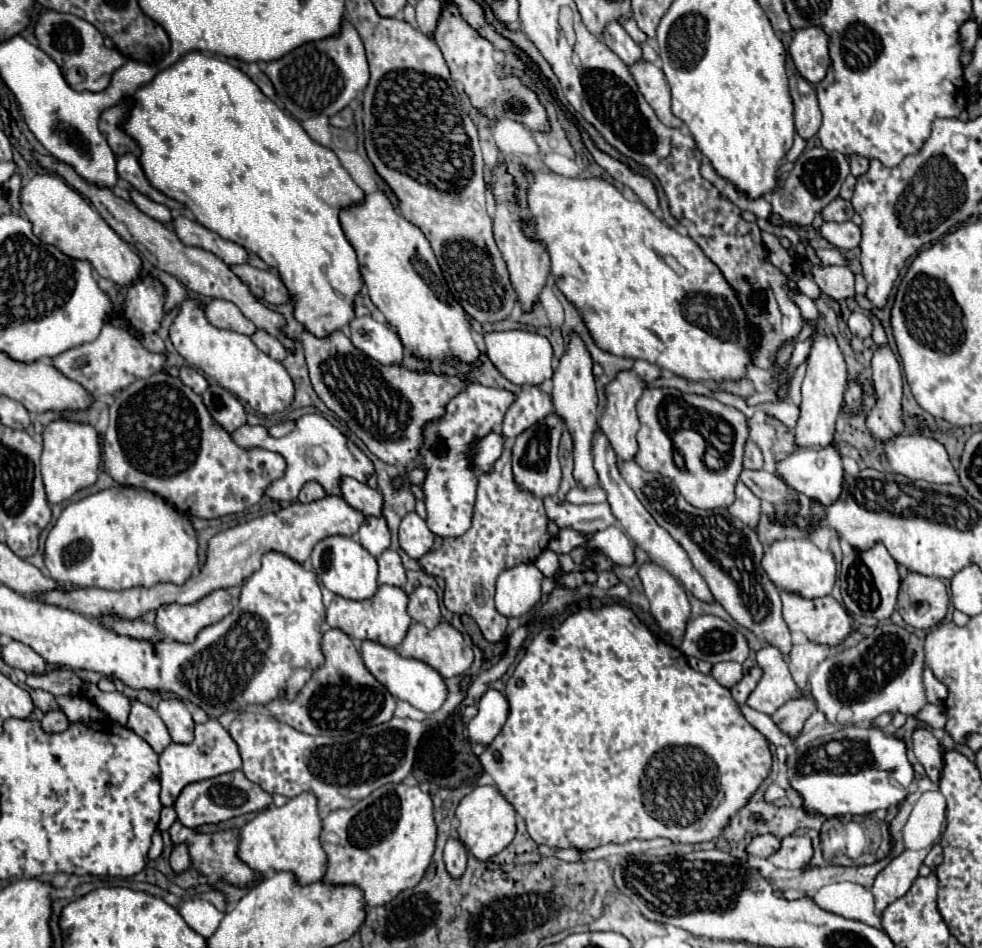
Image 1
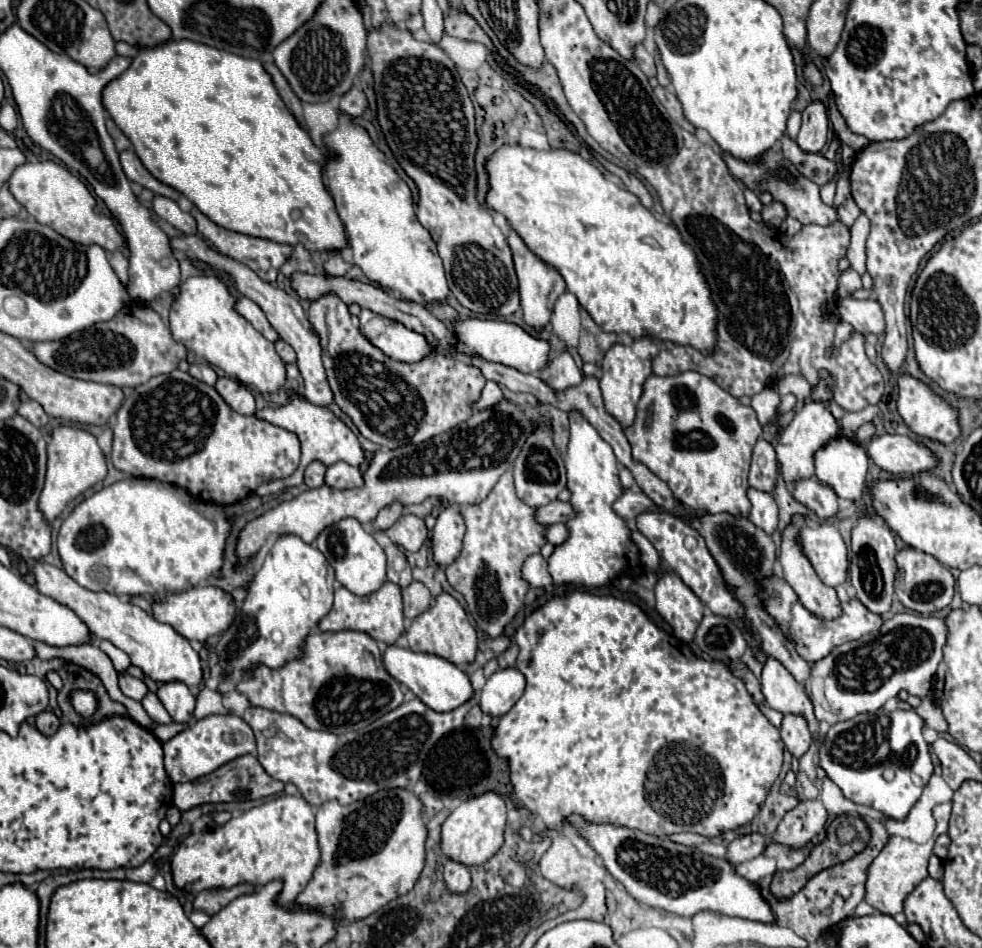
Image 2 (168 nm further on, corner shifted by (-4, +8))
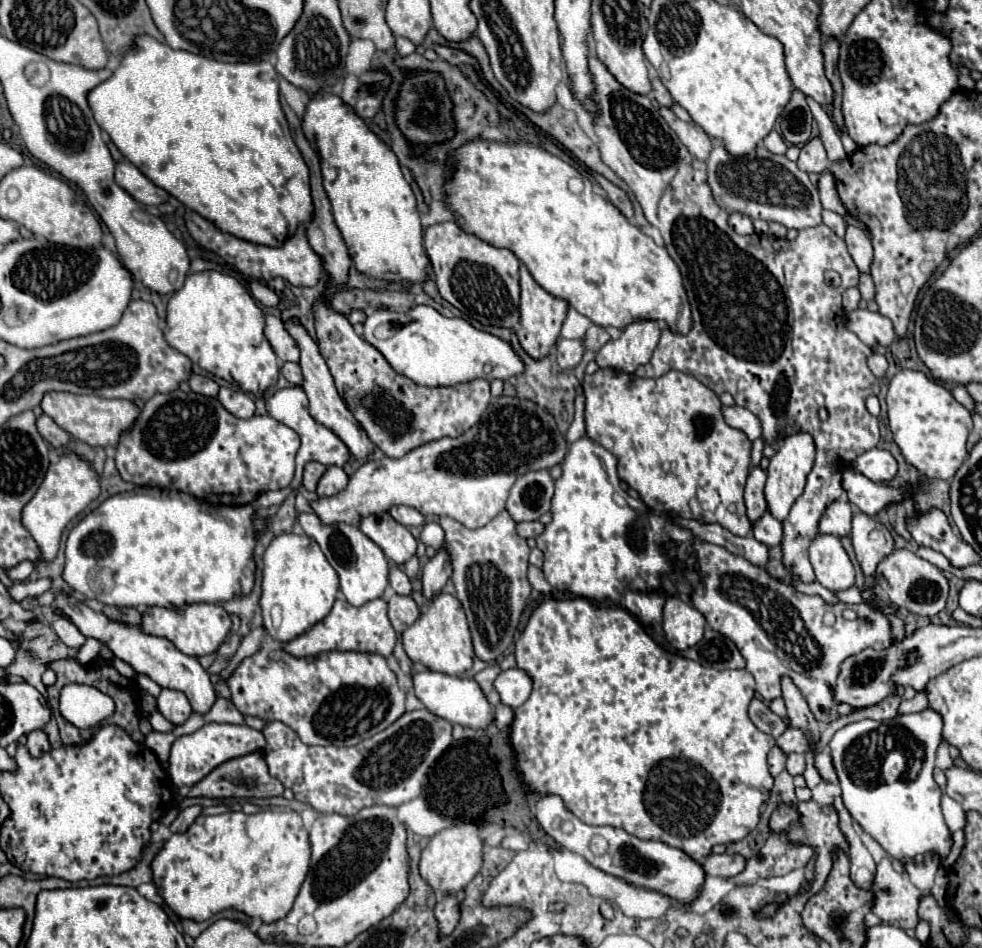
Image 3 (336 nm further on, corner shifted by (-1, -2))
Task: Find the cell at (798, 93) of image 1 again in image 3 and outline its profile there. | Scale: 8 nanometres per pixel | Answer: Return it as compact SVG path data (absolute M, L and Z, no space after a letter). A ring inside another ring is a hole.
M812 137L810 143L804 143L800 147L798 167L806 173L822 173L830 167L830 161L826 157L826 149L824 149L820 137Z

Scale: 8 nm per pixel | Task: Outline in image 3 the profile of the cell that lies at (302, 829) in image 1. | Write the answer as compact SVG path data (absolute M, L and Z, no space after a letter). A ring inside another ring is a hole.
M242 811L238 813L222 813L222 815L210 815L210 817L204 817L200 815L186 833L174 833L162 847L162 851L156 855L154 863L152 863L152 871L154 871L154 883L158 885L158 891L160 895L164 897L166 905L182 919L192 919L192 921L204 921L204 919L210 919L212 915L216 915L218 911L222 909L238 909L238 911L244 911L246 915L250 917L260 917L264 923L272 923L272 921L278 921L282 917L288 915L288 911L292 909L294 905L294 899L306 879L306 873L308 873L308 867L310 867L310 841L308 841L308 831L302 827L302 819L296 811L260 811L260 813L254 813L254 815L244 815Z

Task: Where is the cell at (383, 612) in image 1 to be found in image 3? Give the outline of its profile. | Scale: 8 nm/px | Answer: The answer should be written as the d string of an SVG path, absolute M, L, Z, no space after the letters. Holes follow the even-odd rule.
M338 597L328 617L324 617L320 623L316 623L312 629L308 629L304 635L296 637L294 641L286 643L286 651L294 657L308 657L318 655L322 651L366 651L366 653L378 653L378 655L392 655L392 649L398 641L398 635L394 627L390 627L386 601L374 599L368 601L362 607L350 605L344 597Z

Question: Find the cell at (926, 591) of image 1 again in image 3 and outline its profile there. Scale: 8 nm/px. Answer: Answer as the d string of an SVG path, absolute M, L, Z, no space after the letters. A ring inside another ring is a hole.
M896 549L884 561L880 561L876 569L876 577L878 577L880 587L886 591L888 599L900 609L906 609L920 617L934 617L946 607L946 599L948 599L946 577L936 565L928 563L926 559L918 557L916 553L908 549Z

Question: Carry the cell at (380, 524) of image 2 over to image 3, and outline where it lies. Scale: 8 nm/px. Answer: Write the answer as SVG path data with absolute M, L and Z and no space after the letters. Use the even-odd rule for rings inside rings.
M404 505L392 507L388 513L392 515L394 521L398 521L398 523L402 523L406 527L412 527L412 525L418 527L418 525L424 523L424 515L420 515L416 509L410 509L410 507L404 507Z

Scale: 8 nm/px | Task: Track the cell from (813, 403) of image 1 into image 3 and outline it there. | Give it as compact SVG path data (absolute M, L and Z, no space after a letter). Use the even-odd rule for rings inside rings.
M798 431L794 435L788 435L782 443L782 447L778 449L778 453L770 459L768 465L768 481L766 481L766 501L768 501L768 509L770 513L778 519L784 521L786 515L790 513L790 507L794 505L794 501L802 495L804 485L806 485L806 477L814 467L814 455L816 455L816 447L814 447L814 437L806 431Z

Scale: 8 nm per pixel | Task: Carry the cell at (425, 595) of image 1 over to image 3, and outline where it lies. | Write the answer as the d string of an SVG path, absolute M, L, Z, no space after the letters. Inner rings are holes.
M392 595L388 601L388 617L396 633L402 633L418 619L420 611L410 595Z

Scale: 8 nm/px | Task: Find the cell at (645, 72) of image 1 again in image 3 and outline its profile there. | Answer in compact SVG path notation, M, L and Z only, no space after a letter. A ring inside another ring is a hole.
M660 107L660 115L674 129L674 133L680 137L680 141L688 147L688 151L696 159L702 159L702 161L708 159L710 149L712 149L712 141L698 125L692 125L692 123L686 123L686 121L678 119L668 107Z

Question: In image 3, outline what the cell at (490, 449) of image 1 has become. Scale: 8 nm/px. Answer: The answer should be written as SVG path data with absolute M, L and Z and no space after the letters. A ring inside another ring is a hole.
M502 395L492 399L488 407L490 413L486 411L480 423L456 439L442 437L412 449L400 459L382 457L362 463L342 493L312 501L312 511L326 525L340 521L360 525L366 515L378 515L394 505L406 505L422 511L422 515L448 515L468 529L484 527L504 509L508 491L518 475L530 469L550 469L562 463L568 451L554 419L532 401Z

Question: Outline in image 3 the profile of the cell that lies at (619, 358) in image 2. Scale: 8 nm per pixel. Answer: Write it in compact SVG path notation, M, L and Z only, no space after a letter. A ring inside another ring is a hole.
M636 321L622 329L618 341L608 341L596 355L600 369L614 369L616 373L634 375L640 365L652 359L654 347L660 339L662 323L658 321Z

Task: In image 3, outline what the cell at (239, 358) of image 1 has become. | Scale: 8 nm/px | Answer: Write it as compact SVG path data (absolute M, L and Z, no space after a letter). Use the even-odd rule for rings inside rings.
M202 271L188 275L184 287L170 297L164 337L170 347L190 357L200 369L236 383L250 395L260 395L276 385L280 373L278 357L262 329L264 313L236 277L220 271Z

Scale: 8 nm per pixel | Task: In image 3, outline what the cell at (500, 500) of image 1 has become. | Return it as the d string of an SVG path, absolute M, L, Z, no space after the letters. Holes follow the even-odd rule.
M506 509L480 529L468 529L450 517L440 517L438 523L446 533L444 543L454 565L452 581L456 597L468 617L476 657L482 661L494 661L512 645L520 615L532 591L526 579L530 547L526 539L516 533L516 521L510 519Z

